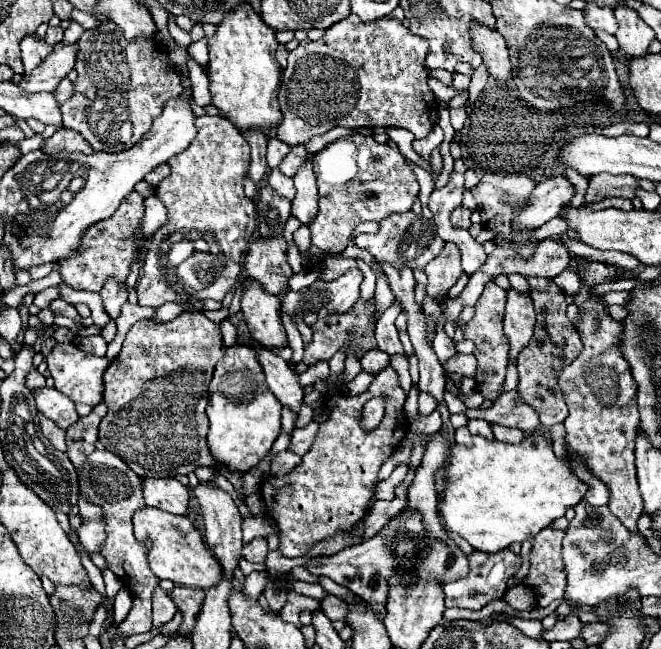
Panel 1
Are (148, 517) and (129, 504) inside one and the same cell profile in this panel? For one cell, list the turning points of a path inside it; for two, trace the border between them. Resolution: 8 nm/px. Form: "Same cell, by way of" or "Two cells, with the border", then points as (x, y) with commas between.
Two cells, with the border (146, 507), (134, 515), (134, 533), (140, 541), (152, 540), (152, 550), (148, 555), (149, 566), (160, 580)

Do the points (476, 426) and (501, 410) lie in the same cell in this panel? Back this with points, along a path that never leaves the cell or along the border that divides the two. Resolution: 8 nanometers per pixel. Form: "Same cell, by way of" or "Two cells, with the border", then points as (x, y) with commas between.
Two cells, with the border (468, 420), (481, 419), (490, 423)

